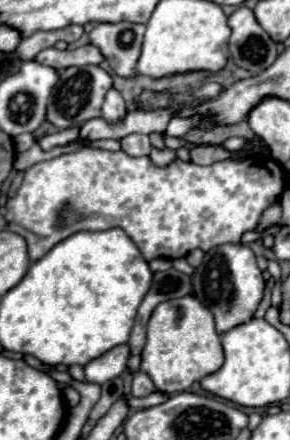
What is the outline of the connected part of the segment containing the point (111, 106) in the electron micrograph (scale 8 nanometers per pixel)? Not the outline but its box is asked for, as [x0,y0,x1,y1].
[102,89,126,123]

